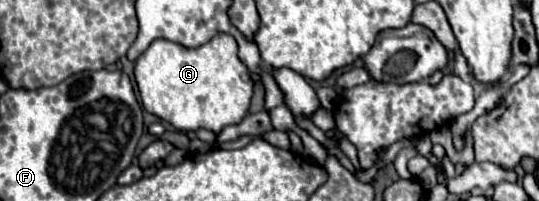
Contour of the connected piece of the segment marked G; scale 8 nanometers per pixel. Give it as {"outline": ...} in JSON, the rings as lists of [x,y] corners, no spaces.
{"outline":[[[226,33],[216,35],[198,49],[184,49],[158,39],[138,57],[134,75],[144,109],[172,123],[178,131],[208,129],[220,133],[222,127],[238,125],[250,109],[254,81],[248,67],[240,63],[234,37]]]}

